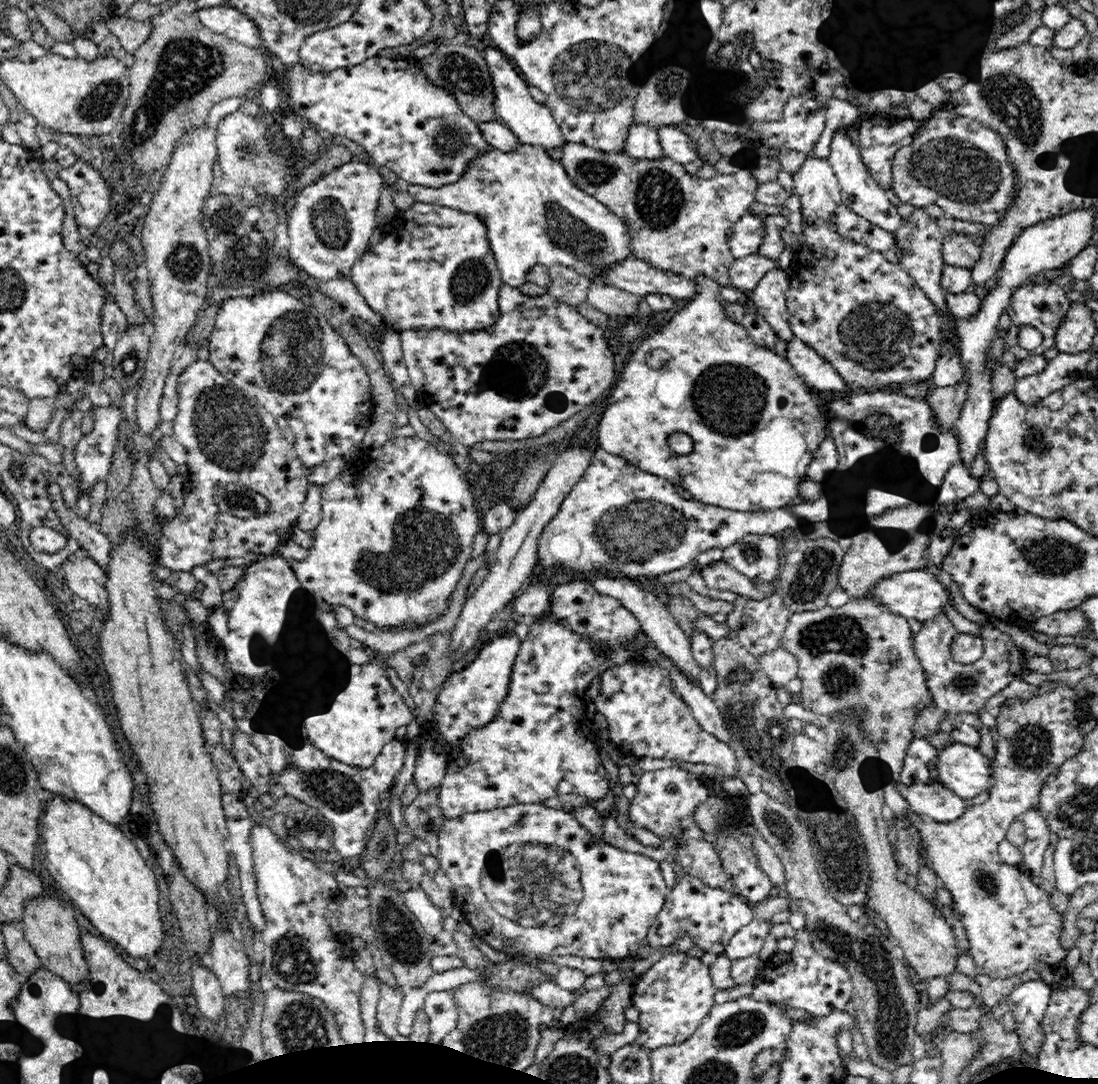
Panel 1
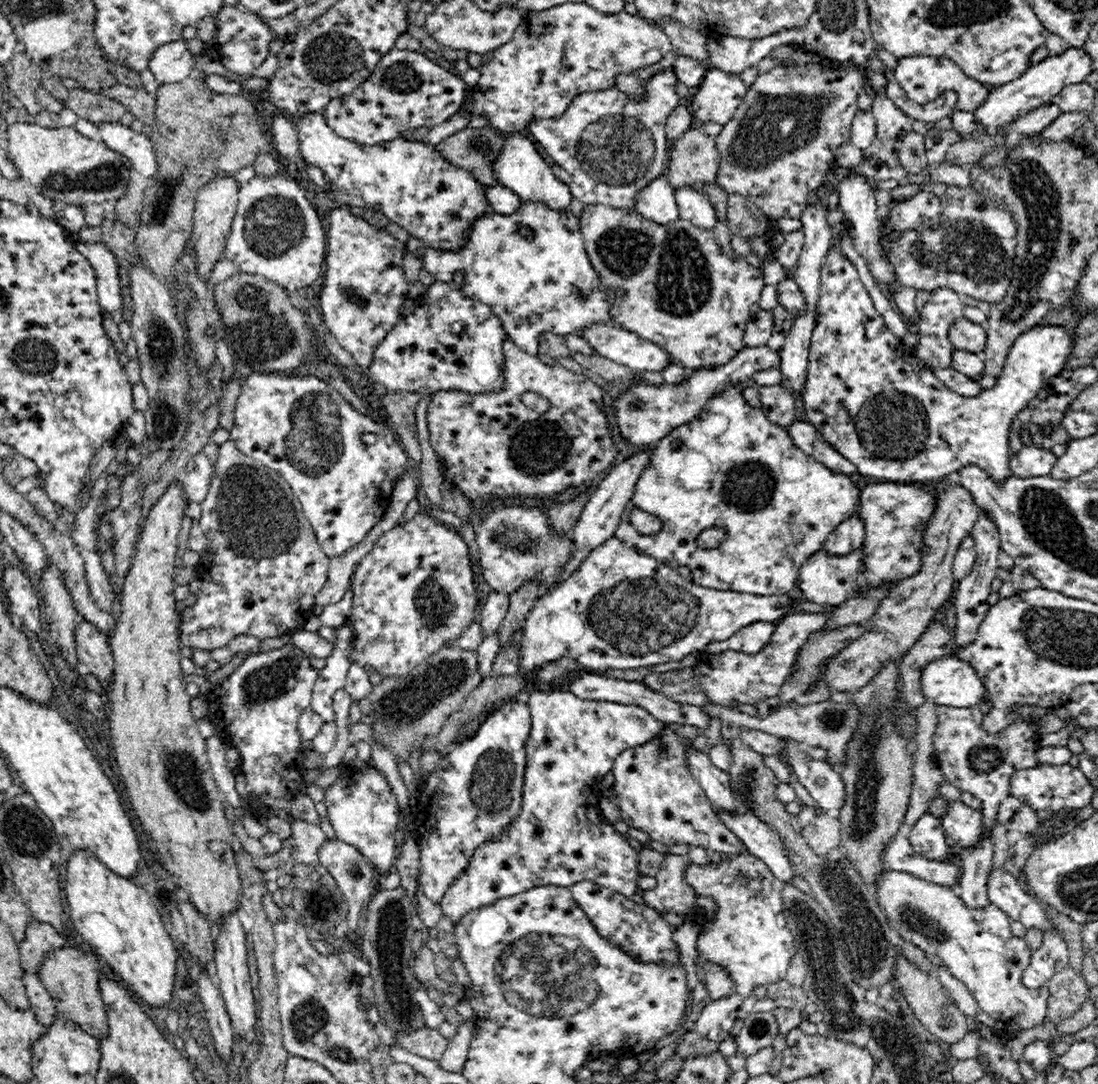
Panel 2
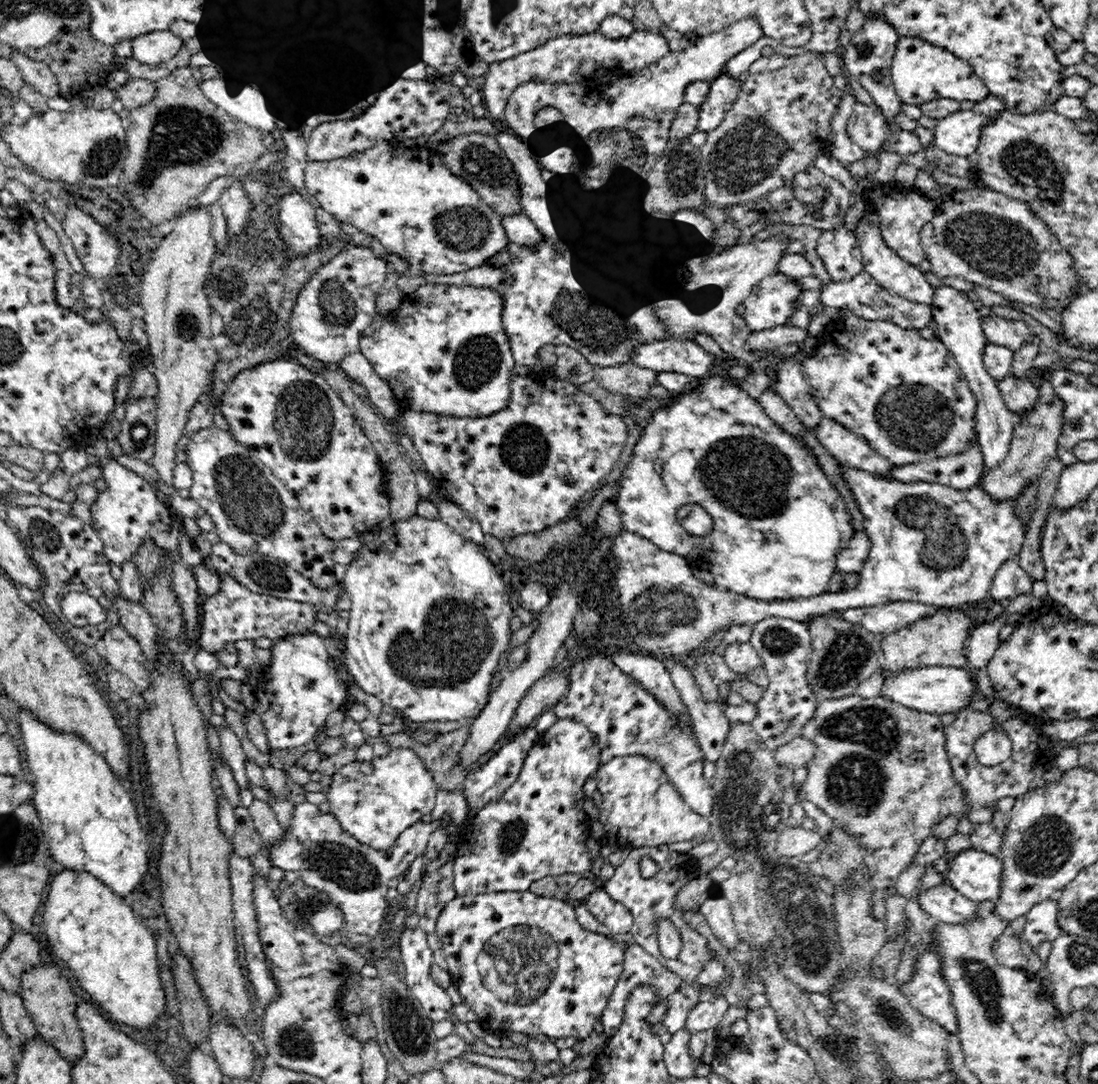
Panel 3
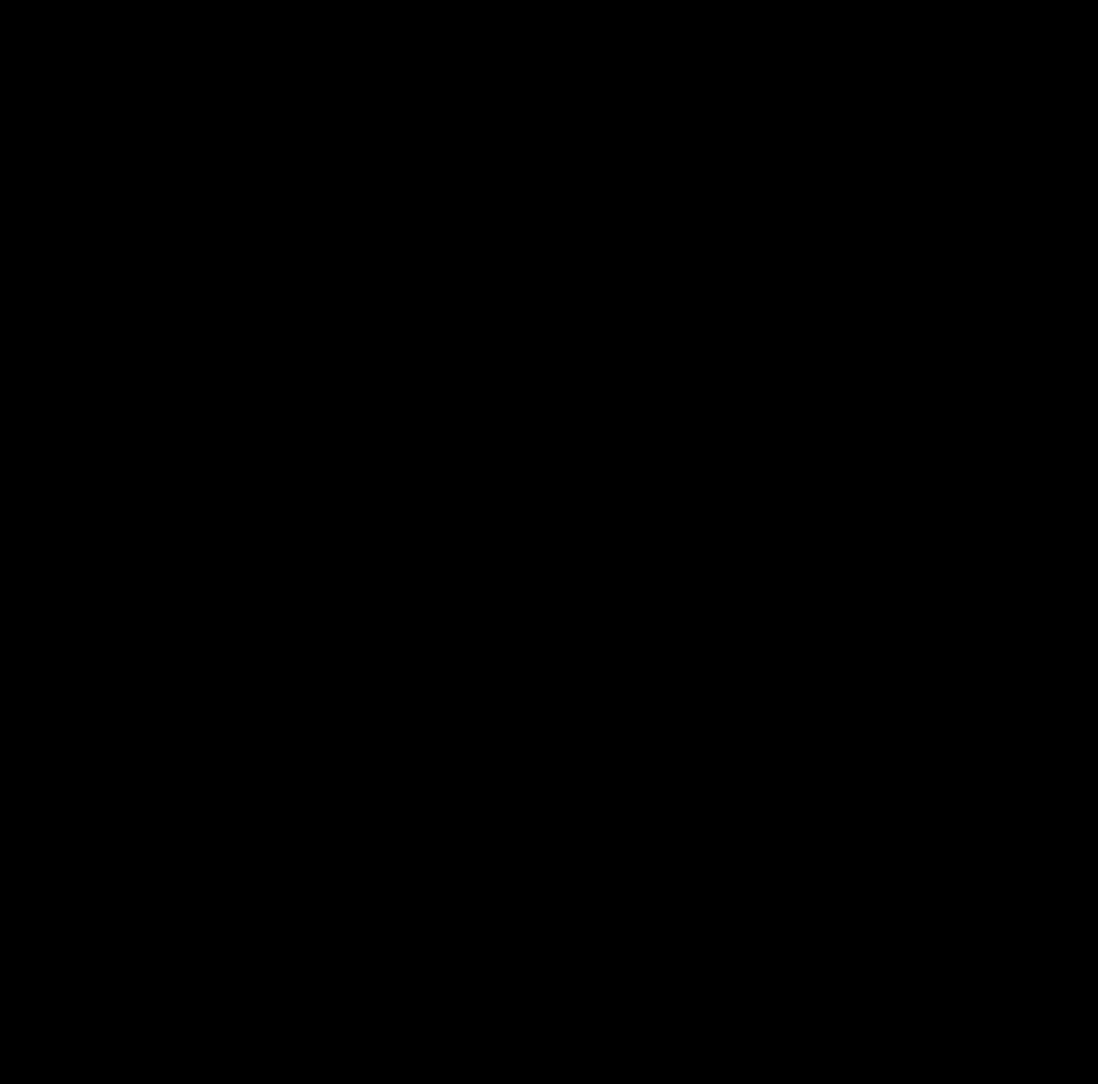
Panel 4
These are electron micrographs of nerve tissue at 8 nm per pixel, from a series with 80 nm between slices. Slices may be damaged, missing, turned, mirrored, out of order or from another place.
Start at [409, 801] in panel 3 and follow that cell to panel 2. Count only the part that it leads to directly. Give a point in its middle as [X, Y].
[363, 811]

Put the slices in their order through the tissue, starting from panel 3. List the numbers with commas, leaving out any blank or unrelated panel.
3, 1, 2

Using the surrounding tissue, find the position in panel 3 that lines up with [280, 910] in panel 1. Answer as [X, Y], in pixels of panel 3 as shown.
[284, 984]

